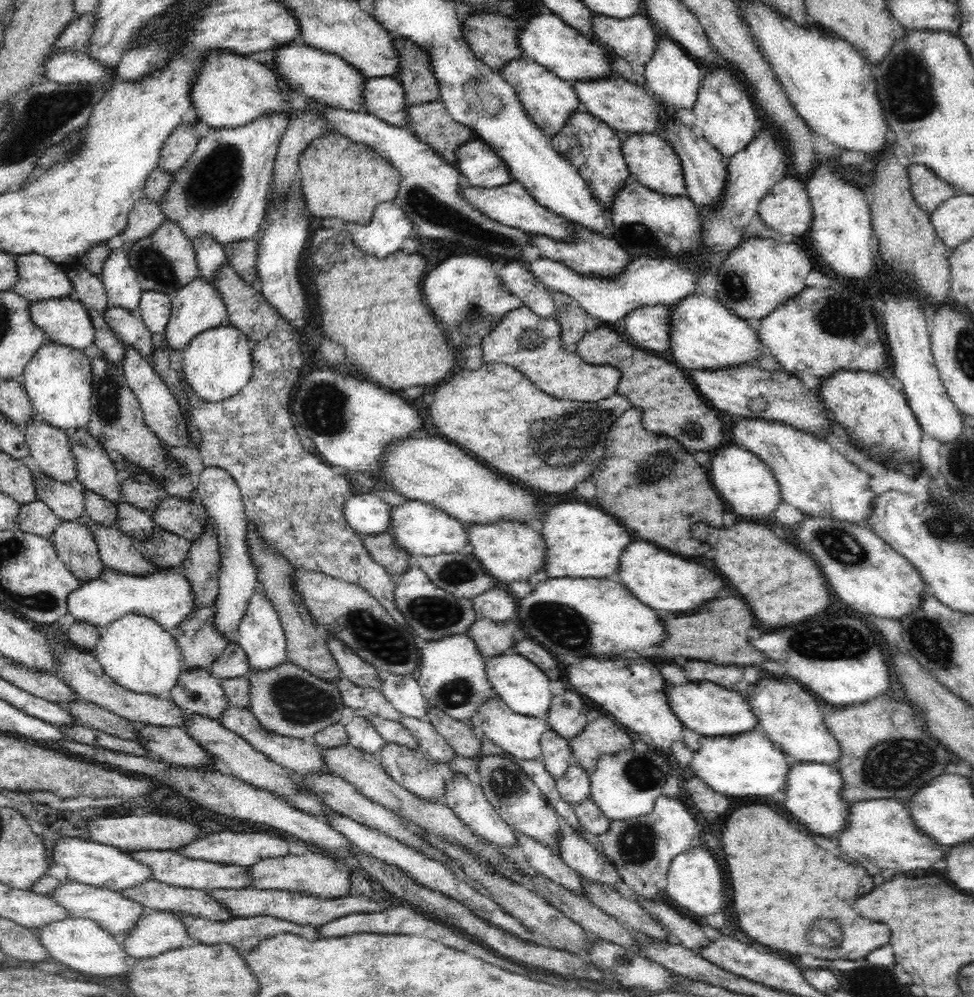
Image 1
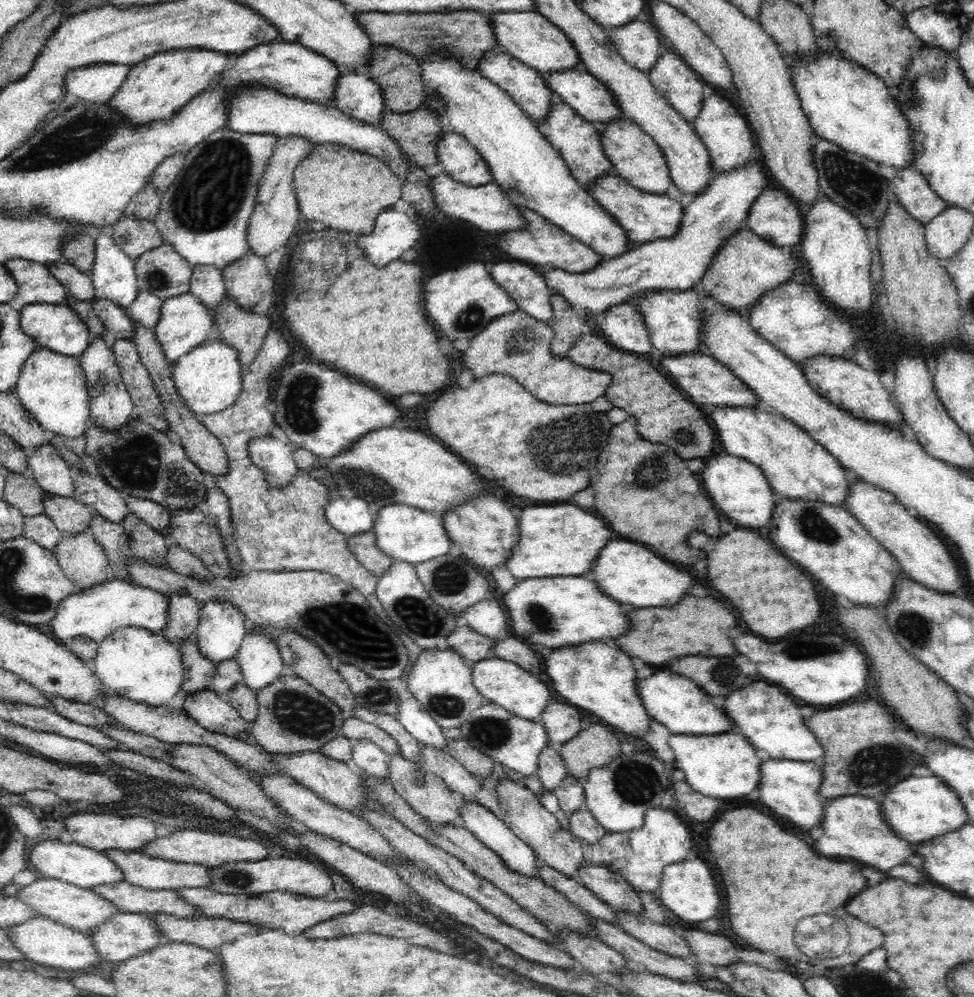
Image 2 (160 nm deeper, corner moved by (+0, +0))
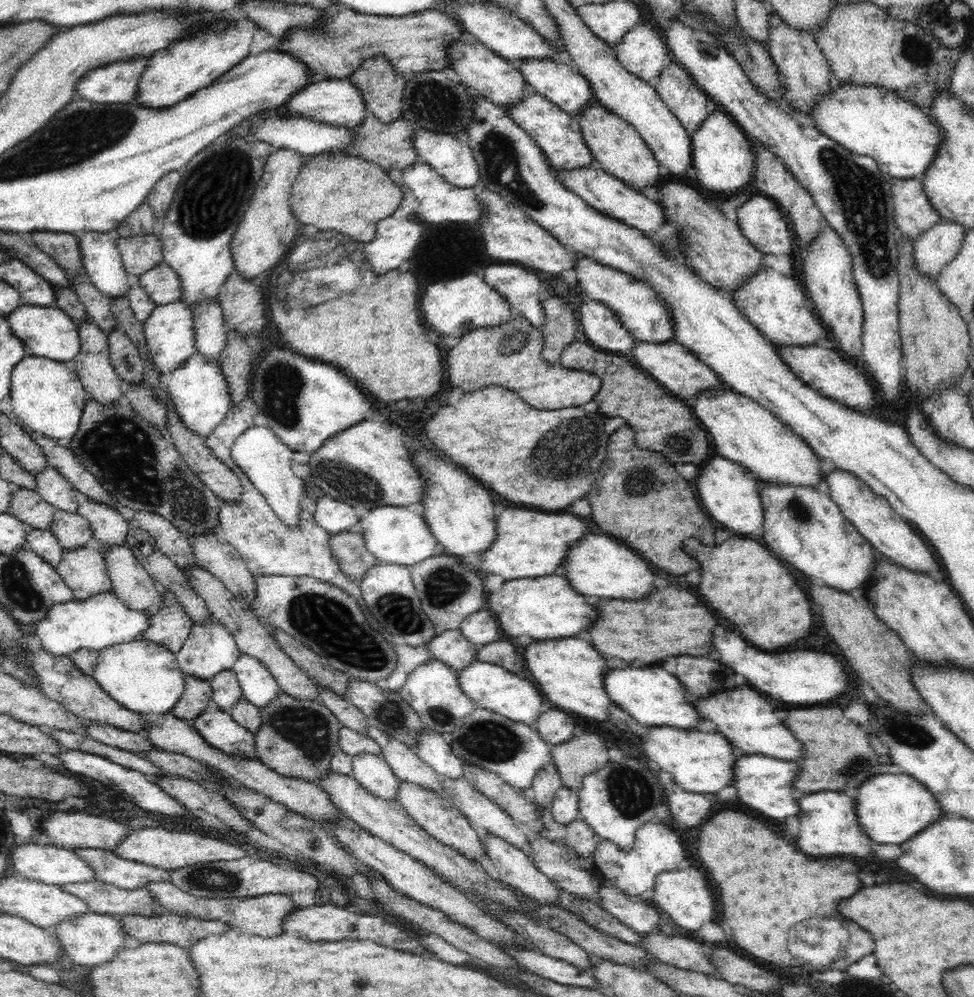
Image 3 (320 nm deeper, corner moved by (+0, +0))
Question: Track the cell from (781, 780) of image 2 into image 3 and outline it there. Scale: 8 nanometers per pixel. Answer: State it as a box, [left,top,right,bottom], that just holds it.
[735,754,800,820]

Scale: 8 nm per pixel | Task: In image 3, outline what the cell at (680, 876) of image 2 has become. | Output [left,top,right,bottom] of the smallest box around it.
[653,867,714,931]

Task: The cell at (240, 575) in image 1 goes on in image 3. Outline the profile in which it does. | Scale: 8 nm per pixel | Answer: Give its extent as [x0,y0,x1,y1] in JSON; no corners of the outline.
[175,615,240,680]

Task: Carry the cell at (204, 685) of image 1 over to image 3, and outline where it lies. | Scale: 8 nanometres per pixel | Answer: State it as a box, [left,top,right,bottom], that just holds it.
[190,706,258,758]

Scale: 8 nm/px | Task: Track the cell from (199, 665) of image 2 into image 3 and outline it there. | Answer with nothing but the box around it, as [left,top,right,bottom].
[172,674,213,722]

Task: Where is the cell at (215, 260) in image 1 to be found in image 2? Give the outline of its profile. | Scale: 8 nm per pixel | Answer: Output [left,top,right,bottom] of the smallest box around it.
[189,266,227,313]

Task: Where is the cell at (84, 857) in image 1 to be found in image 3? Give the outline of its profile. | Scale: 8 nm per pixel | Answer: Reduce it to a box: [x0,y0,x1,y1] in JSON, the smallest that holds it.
[11,840,95,886]

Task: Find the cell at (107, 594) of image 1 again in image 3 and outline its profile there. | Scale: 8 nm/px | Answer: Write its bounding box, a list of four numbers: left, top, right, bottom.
[35,590,149,655]

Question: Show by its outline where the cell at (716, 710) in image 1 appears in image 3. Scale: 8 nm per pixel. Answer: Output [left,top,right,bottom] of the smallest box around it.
[608,664,702,729]

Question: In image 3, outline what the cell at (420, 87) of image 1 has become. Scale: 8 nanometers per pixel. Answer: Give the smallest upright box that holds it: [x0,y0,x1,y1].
[348,55,405,122]

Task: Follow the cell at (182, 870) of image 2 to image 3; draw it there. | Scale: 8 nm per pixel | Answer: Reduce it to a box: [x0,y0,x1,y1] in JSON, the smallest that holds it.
[75,849,172,890]

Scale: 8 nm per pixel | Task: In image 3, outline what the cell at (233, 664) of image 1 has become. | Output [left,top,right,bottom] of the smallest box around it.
[211,670,243,713]

